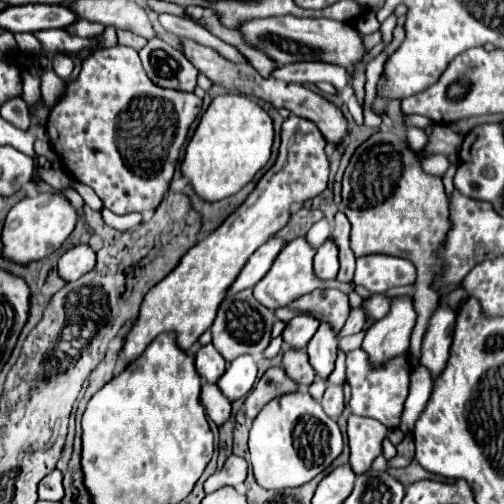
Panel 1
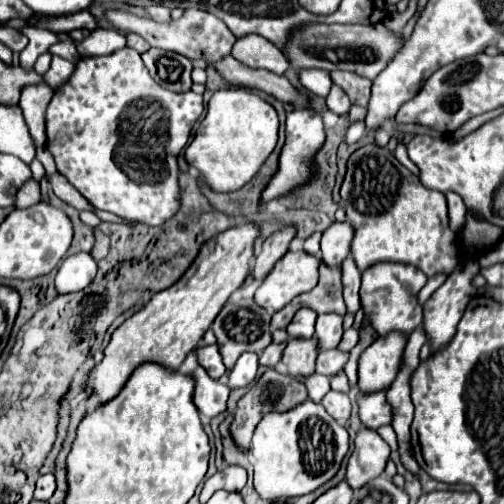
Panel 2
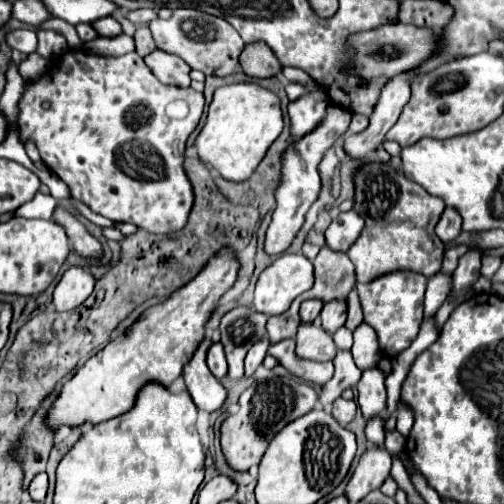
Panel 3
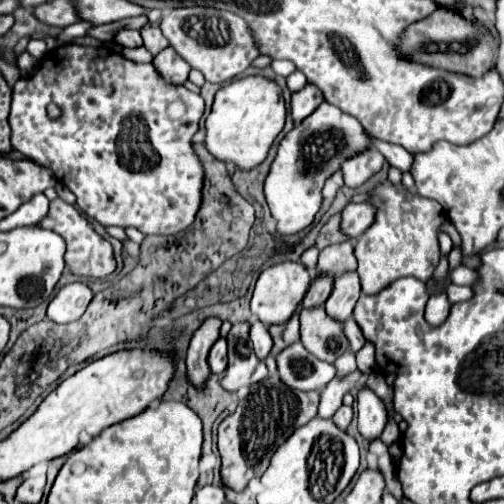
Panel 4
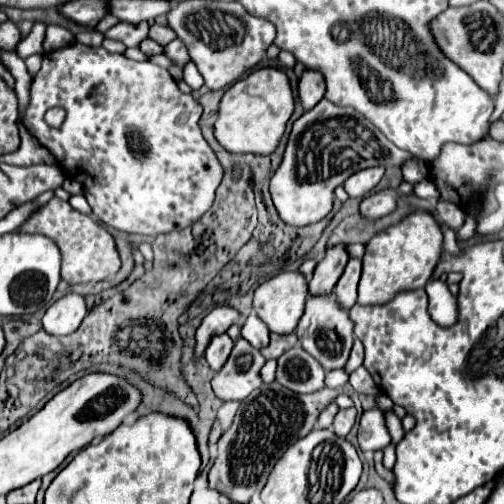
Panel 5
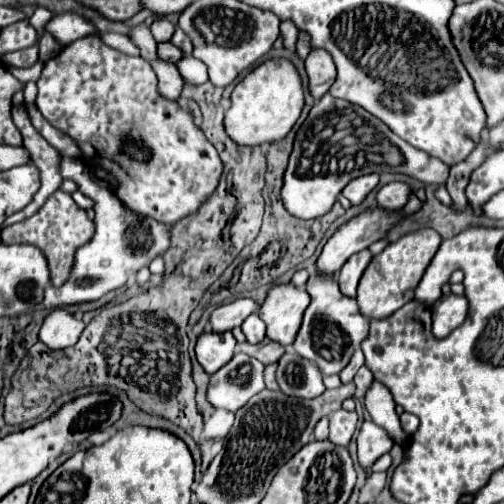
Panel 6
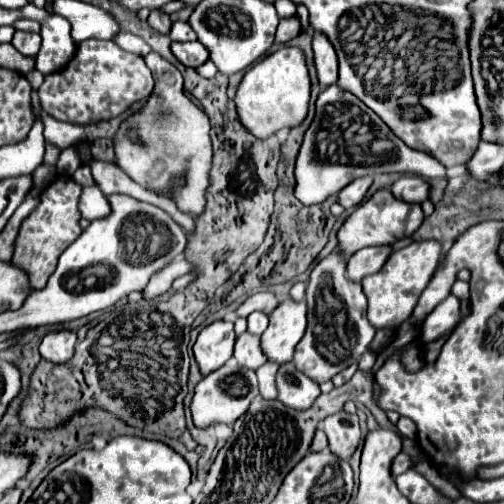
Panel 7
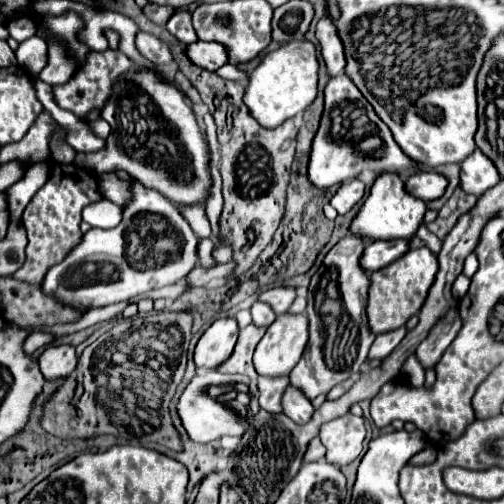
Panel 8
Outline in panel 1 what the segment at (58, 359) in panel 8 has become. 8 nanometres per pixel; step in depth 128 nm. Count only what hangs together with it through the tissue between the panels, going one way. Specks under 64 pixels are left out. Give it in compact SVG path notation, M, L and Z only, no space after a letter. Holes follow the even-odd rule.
M78 244L58 260L58 274L64 282L74 282L96 266L96 254L88 244Z

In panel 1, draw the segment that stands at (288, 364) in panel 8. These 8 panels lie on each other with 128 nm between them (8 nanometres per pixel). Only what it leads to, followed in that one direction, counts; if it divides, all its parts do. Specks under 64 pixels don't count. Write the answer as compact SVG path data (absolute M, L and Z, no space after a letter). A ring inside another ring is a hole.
M296 238L292 242L288 242L280 256L274 260L272 268L268 270L268 276L264 280L260 280L256 286L254 286L254 298L264 304L266 308L270 310L276 310L276 308L282 308L282 306L288 306L292 300L316 290L316 288L338 288L341 291L350 294L354 291L353 284L346 284L335 280L331 284L324 284L322 280L314 274L314 268L312 268L312 260L314 260L314 254L316 250L306 242L306 238Z

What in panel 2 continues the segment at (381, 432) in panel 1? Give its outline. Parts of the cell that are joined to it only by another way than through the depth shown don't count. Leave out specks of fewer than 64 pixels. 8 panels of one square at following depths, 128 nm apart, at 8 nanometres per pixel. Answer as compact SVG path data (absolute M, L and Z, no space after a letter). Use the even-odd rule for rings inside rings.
M362 428L356 436L354 452L348 460L346 482L350 484L350 488L358 490L374 478L378 478L384 472L388 458L390 446L380 438L380 434Z

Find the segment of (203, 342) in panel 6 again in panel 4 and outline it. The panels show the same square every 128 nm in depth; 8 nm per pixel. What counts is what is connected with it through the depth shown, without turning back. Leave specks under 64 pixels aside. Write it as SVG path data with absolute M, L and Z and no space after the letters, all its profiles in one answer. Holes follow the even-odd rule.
M220 338L220 340L216 340L216 344L210 350L208 364L214 374L222 374L226 368L226 344L228 344L226 338Z

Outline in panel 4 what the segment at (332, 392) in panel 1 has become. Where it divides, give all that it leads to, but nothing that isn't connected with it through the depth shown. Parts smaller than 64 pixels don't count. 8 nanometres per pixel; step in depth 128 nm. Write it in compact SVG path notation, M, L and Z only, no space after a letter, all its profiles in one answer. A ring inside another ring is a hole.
M340 406L332 420L334 420L334 424L336 424L340 430L346 430L348 424L352 422L352 408L350 408L350 406Z

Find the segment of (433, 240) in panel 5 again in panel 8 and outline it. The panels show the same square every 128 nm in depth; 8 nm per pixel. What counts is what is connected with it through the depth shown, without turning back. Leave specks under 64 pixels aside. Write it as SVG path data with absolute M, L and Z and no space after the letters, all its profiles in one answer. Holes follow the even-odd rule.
M424 246L418 250L408 250L400 260L388 264L382 270L372 272L370 292L368 292L368 320L370 330L374 334L384 334L390 330L396 330L404 326L418 310L422 308L428 288L434 282L434 276L438 272L438 260L436 256Z

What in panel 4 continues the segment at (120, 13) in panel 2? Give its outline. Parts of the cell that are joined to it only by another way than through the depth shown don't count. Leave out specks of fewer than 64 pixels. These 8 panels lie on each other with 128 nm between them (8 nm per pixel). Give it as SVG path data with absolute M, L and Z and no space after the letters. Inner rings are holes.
M190 6L190 8L172 8L162 14L160 24L164 36L170 40L170 46L196 70L200 70L206 82L222 84L242 74L250 64L260 56L256 38L246 20L238 14L218 8Z

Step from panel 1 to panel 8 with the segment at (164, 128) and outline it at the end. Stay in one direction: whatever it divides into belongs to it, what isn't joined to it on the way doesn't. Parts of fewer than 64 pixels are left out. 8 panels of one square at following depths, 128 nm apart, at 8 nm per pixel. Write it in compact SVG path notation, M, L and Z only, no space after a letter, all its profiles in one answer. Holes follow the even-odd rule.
M118 50L90 52L84 66L66 84L54 86L54 100L58 102L58 106L62 106L66 110L72 110L78 118L84 118L92 108L102 110L108 94L112 94L112 86L114 86L118 76L122 76L124 72L134 72L134 70L136 70L136 64Z

